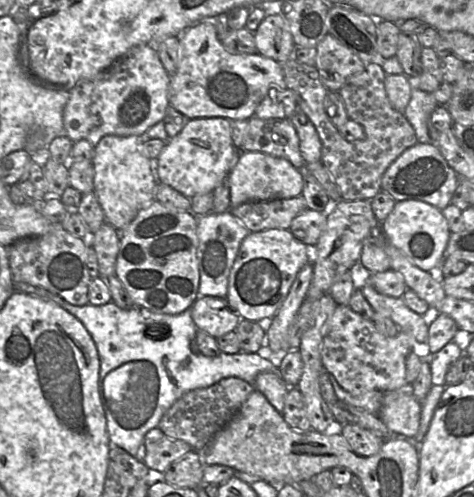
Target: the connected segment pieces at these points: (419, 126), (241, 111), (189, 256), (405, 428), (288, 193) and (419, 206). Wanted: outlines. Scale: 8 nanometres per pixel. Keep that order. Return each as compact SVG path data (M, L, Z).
M412 80L411 99L404 111L405 117L413 126L418 142L431 143L429 119L439 105L432 93L421 90Z
M196 23L179 40L178 67L170 76L168 98L169 104L189 120L210 117L248 120L270 90L286 88L280 63L258 53L229 53L217 36L215 23Z
M153 200L120 232L115 276L135 306L177 315L190 309L199 287L197 218L191 211L165 207Z
M411 385L384 394L379 418L391 435L414 438L420 426L421 404L411 392Z
M242 151L228 174L231 208L249 201L292 198L302 194L304 178L288 160L258 151Z
M416 199L396 201L390 214L381 223L381 232L389 243L402 251L417 267L436 274L444 260L444 251L451 234L441 210Z

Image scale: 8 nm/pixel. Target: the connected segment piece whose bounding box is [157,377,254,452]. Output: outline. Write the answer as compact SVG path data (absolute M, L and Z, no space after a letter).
M228 377L209 387L189 391L165 412L157 427L167 438L182 440L192 450L203 452L213 436L227 425L253 390L253 385L246 381Z

